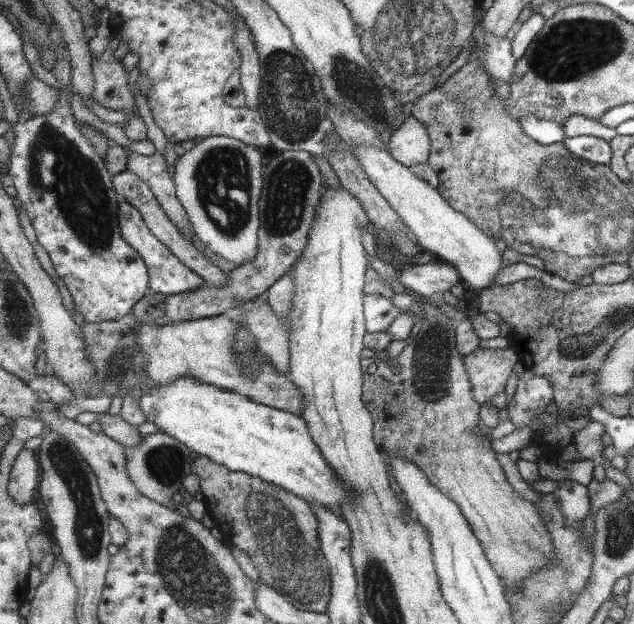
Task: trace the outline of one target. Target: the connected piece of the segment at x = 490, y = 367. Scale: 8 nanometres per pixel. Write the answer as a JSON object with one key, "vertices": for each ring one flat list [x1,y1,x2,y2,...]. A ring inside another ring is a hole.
{"vertices":[[477,347,463,356,462,361,475,403,485,405,503,392,505,381,511,375,511,367,517,363,517,355,509,347]]}

